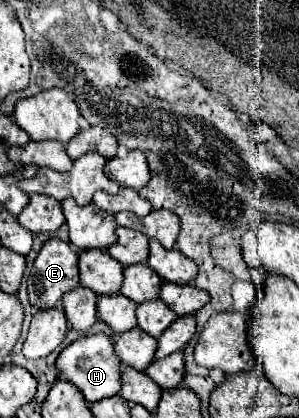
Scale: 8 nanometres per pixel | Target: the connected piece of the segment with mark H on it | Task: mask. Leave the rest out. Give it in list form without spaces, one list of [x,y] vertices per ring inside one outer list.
[[[94,334],[94,336],[84,336],[66,346],[58,360],[58,378],[74,384],[86,398],[86,402],[98,402],[110,396],[116,396],[120,392],[120,360],[114,354],[114,342],[106,334]]]

